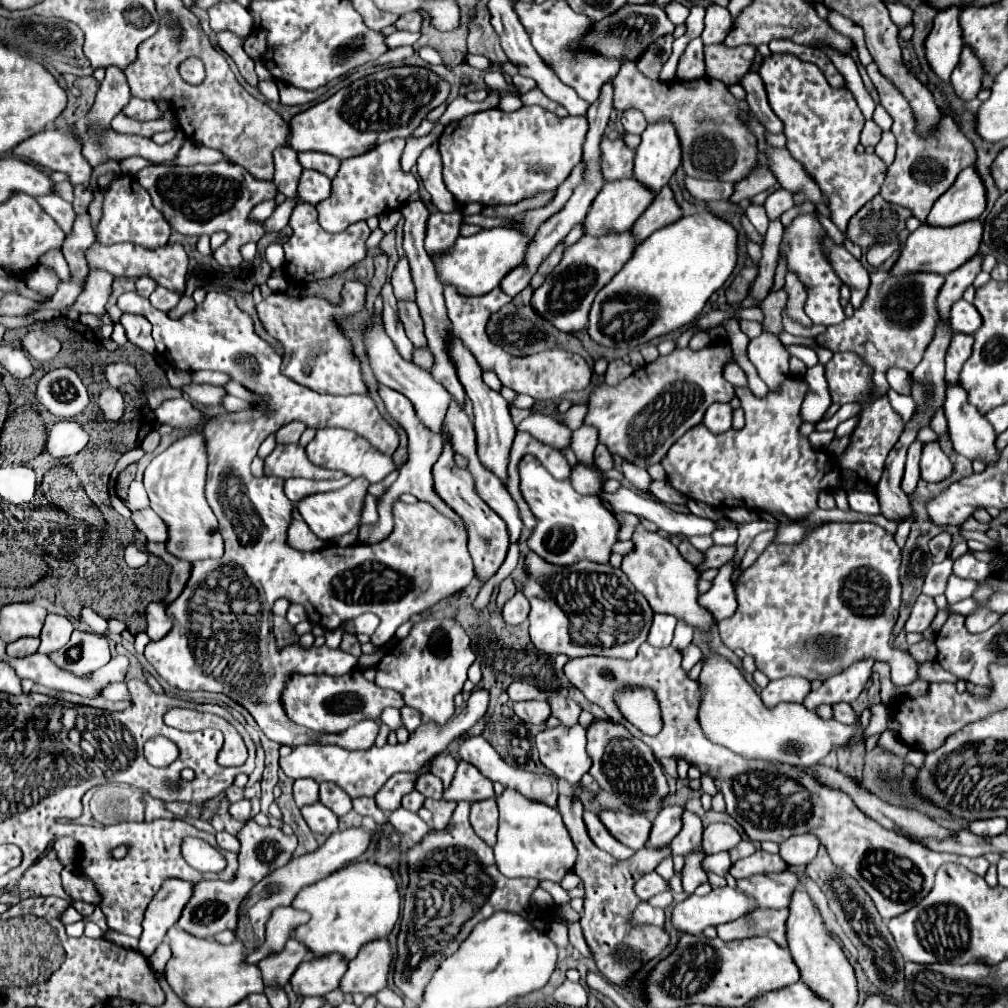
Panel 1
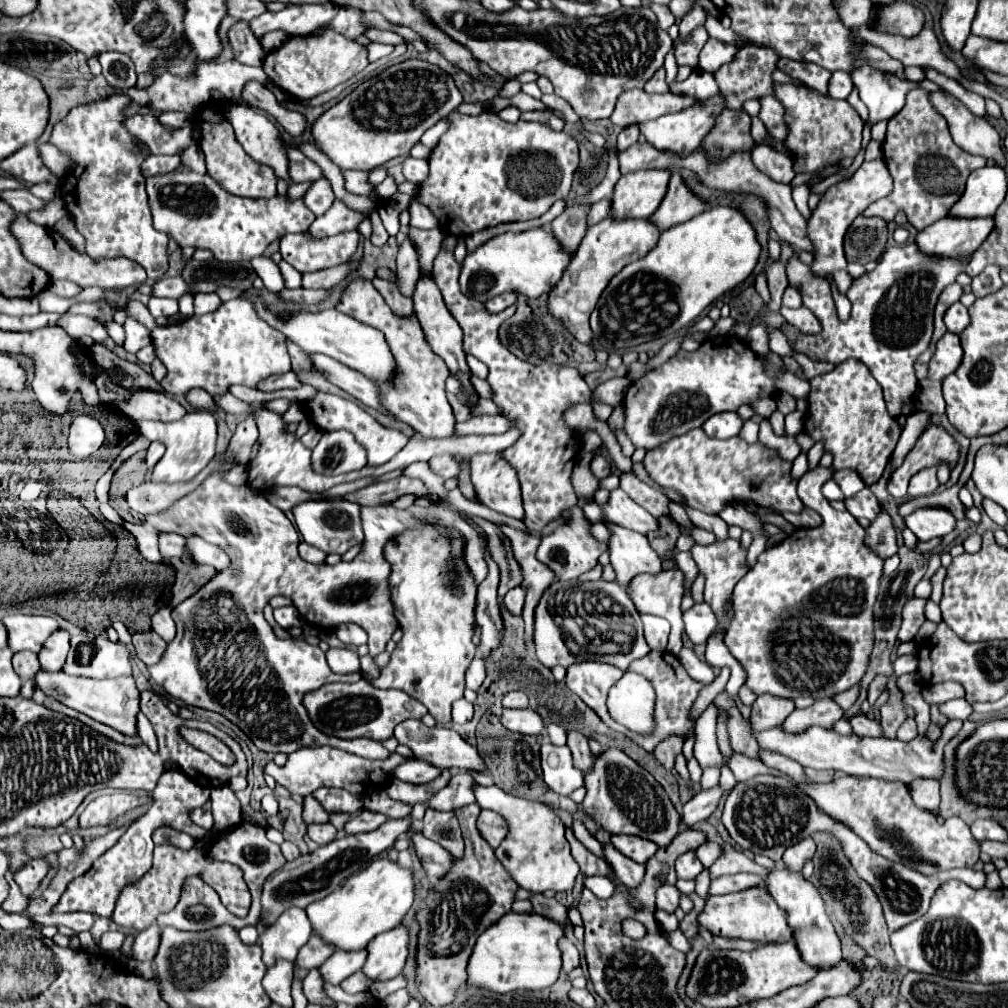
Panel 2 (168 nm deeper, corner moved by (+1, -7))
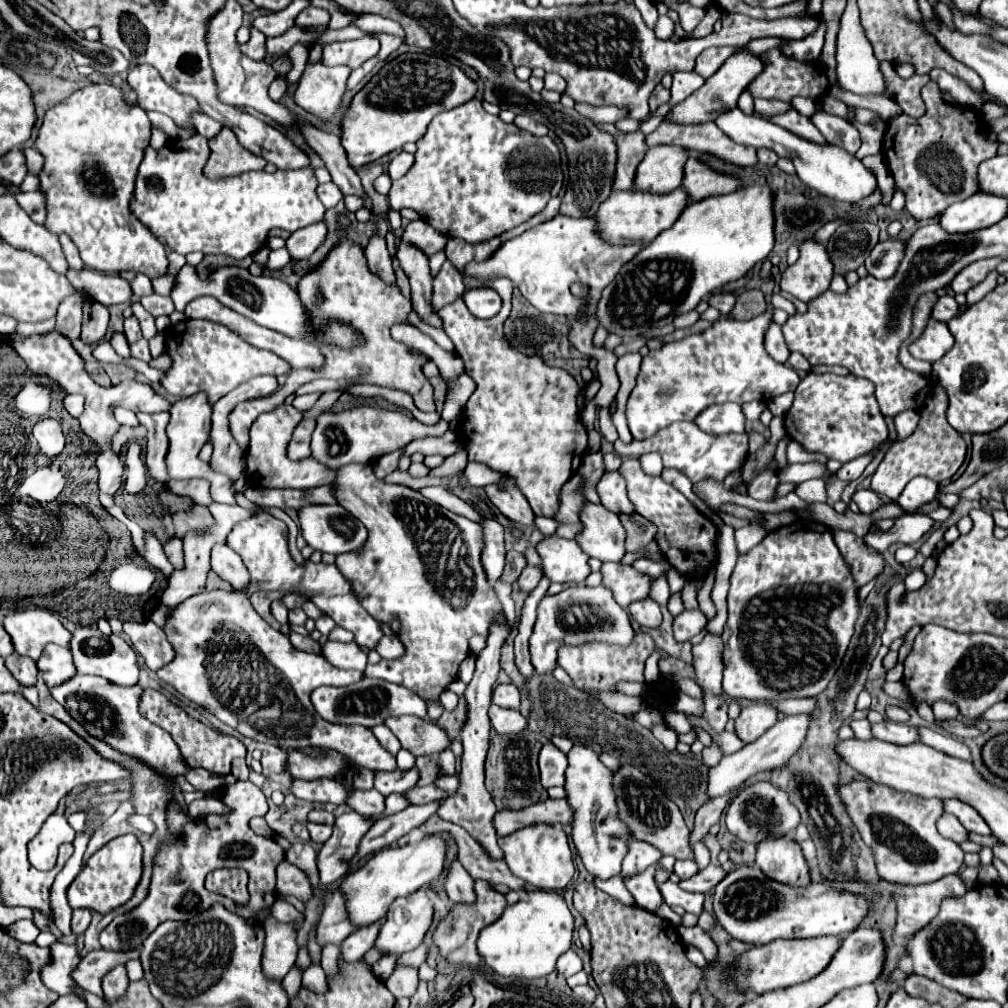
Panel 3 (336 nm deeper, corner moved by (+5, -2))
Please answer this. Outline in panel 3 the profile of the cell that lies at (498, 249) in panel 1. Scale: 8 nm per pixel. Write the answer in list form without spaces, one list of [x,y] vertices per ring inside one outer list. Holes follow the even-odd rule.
[[[557,214],[553,220],[543,222],[535,228],[529,228],[521,236],[505,242],[487,262],[467,266],[469,276],[485,280],[485,282],[495,278],[509,278],[537,310],[549,312],[549,314],[561,314],[567,318],[569,340],[581,354],[597,360],[597,374],[601,380],[601,390],[585,404],[585,412],[583,412],[585,424],[591,422],[591,416],[595,416],[597,408],[607,408],[619,390],[619,378],[615,372],[617,356],[611,350],[597,348],[593,344],[593,334],[599,326],[595,316],[597,302],[605,286],[611,284],[617,272],[621,270],[621,266],[631,262],[641,250],[643,246],[637,246],[637,244],[633,246],[617,246],[609,242],[605,244],[605,238],[601,238],[601,234],[597,232],[595,216],[567,218],[563,214]],[[573,282],[589,286],[587,298],[579,298],[571,294],[569,288]]]

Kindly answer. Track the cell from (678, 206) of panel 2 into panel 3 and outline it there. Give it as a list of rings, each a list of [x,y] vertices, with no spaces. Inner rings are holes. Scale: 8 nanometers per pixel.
[[[689,158],[681,186],[693,198],[693,202],[697,202],[715,194],[729,194],[741,186],[741,180],[709,168],[699,158]]]

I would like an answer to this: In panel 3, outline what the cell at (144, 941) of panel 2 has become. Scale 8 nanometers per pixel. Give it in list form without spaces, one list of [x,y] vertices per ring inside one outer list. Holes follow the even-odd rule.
[[[93,950],[89,952],[87,956],[81,958],[81,966],[77,966],[77,970],[73,970],[73,980],[97,994],[97,996],[103,996],[103,990],[101,990],[101,982],[105,978],[105,974],[109,970],[113,970],[117,964],[123,964],[131,958],[139,958],[139,950],[131,950],[131,952],[107,952],[107,950]]]

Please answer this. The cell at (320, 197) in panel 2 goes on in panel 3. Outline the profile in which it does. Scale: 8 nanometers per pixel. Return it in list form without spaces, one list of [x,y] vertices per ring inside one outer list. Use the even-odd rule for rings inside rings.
[[[329,182],[329,184],[319,184],[317,196],[319,196],[319,200],[321,200],[327,208],[335,208],[335,206],[339,204],[339,200],[343,200],[341,190],[339,190],[333,182]]]

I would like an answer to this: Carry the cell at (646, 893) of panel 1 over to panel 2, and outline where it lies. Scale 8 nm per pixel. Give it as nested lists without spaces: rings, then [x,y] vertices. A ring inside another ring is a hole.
[[[659,885],[659,889],[655,891],[655,897],[657,897],[655,901],[657,909],[673,913],[679,905],[679,891],[675,885]]]

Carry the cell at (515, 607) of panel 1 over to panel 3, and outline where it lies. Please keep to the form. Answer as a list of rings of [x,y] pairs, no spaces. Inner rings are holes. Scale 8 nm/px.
[[[527,564],[527,566],[523,568],[519,580],[517,580],[517,586],[519,586],[523,592],[531,592],[531,590],[539,584],[541,576],[543,576],[543,574],[541,574],[541,568]]]

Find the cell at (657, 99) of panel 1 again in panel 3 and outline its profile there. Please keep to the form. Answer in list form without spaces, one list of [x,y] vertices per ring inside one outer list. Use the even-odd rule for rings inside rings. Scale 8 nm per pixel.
[[[585,102],[577,104],[575,110],[579,110],[585,118],[589,118],[595,124],[613,124],[613,122],[627,116],[627,112],[617,106],[589,106]]]

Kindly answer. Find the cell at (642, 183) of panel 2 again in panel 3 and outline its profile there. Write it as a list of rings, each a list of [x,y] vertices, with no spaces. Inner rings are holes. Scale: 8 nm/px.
[[[655,146],[637,168],[635,190],[649,190],[653,194],[675,190],[683,182],[683,166],[687,158],[689,150],[677,146]]]

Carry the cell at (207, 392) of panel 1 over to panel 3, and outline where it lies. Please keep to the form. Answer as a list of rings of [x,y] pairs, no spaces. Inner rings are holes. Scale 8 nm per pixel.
[[[277,406],[271,412],[259,414],[259,418],[253,422],[249,430],[249,446],[245,454],[245,466],[247,466],[247,480],[251,486],[265,486],[265,488],[315,488],[329,484],[333,480],[333,470],[327,466],[321,466],[317,460],[307,458],[301,462],[291,462],[285,454],[287,444],[293,436],[293,428],[301,422],[303,414],[295,410],[293,406]]]

